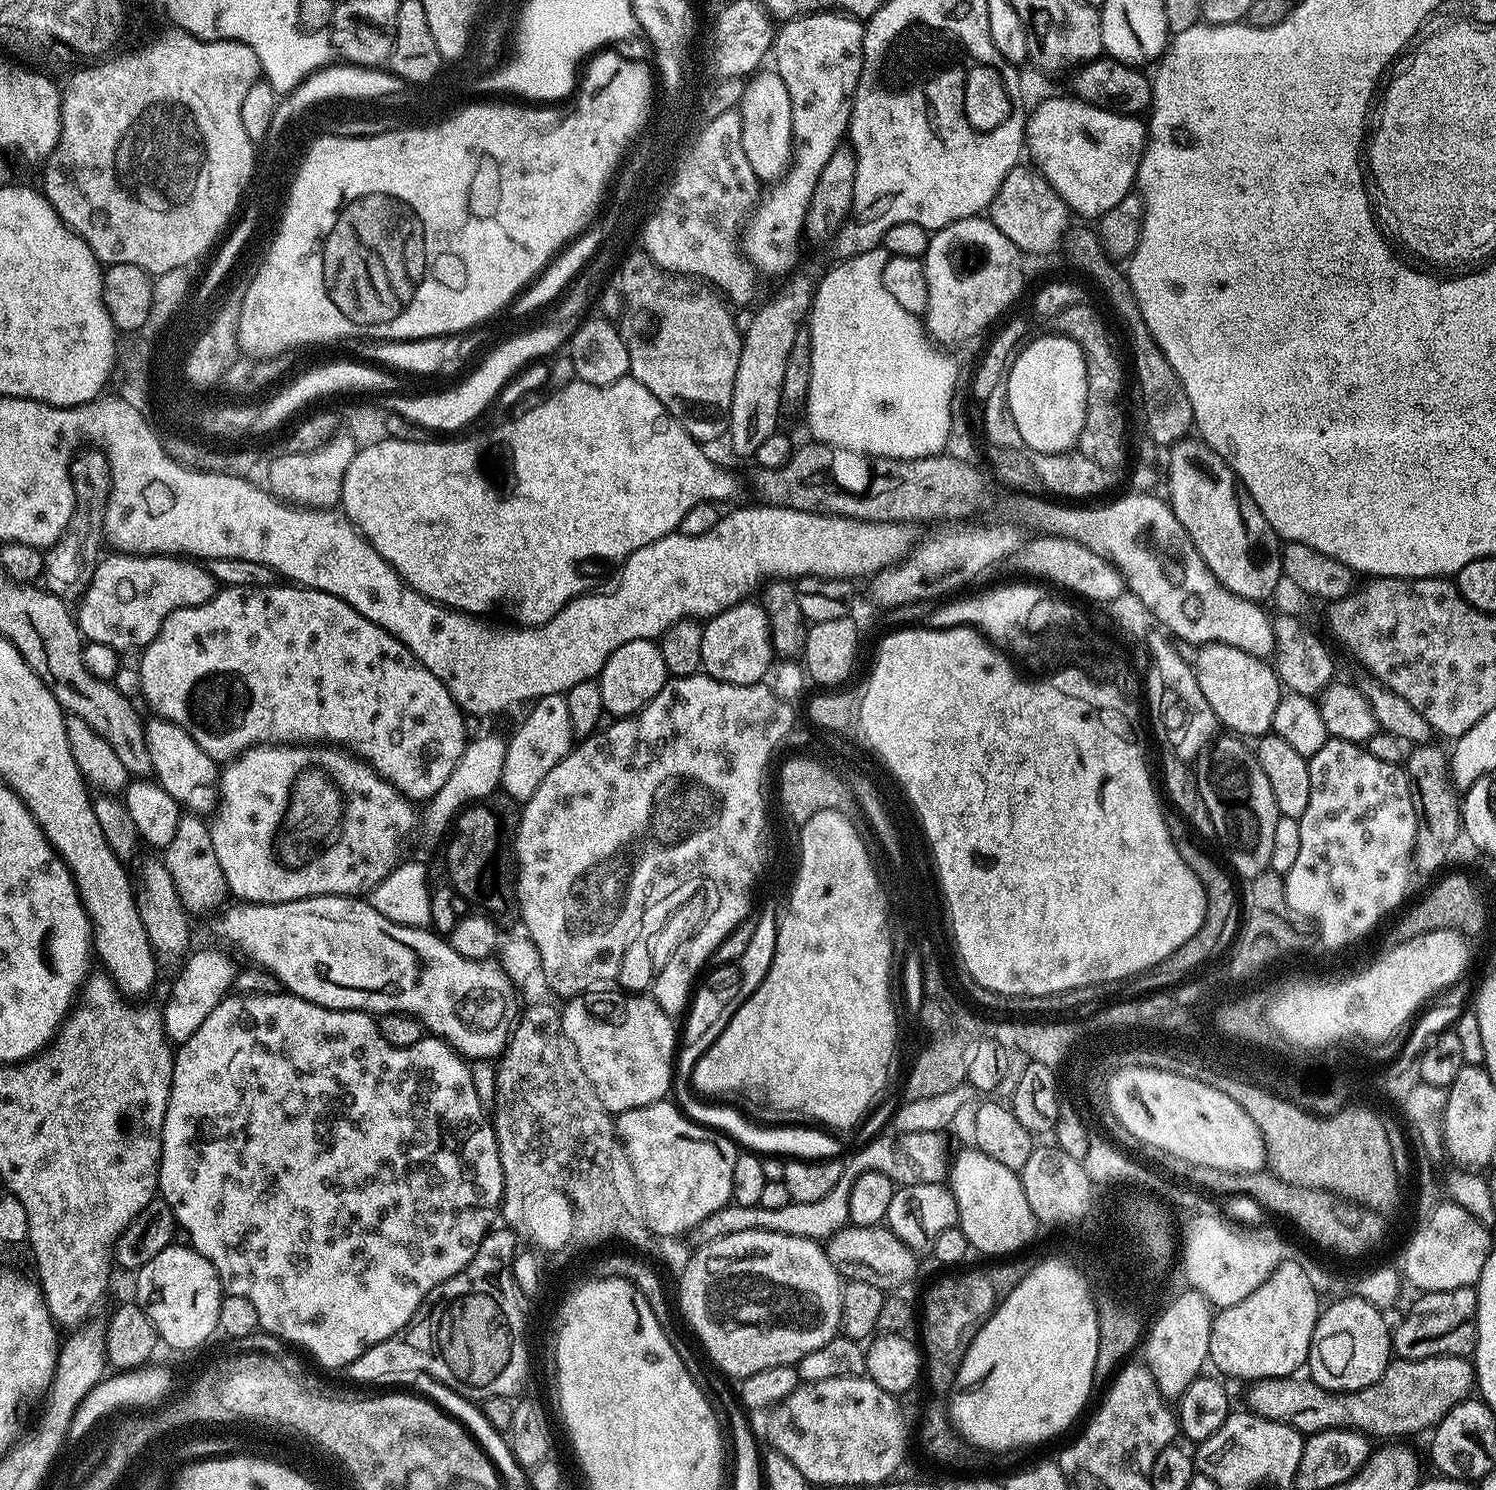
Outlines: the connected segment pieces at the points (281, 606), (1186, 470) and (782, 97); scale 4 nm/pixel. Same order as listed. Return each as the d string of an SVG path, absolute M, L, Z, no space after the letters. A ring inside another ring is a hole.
M257 586L255 588L230 588L221 587L211 600L198 606L190 606L182 610L174 610L162 622L156 637L151 640L147 648L139 653L140 661L140 696L161 720L182 726L194 742L211 760L217 762L232 762L243 755L250 748L261 746L339 746L347 750L351 755L368 764L396 791L413 802L427 802L432 795L454 774L454 766L458 766L458 758L462 758L462 750L466 743L464 736L465 713L454 702L454 698L446 690L444 683L422 662L411 650L398 638L394 638L382 626L370 622L358 610L354 610L342 598L334 594L319 592L317 588L303 586L284 586L288 588L276 588L277 586Z
M1185 438L1171 445L1169 452L1172 453L1168 456L1168 472L1166 468L1166 486L1168 482L1166 496L1172 505L1172 513L1176 515L1178 522L1182 522L1198 554L1202 554L1206 566L1226 586L1226 590L1238 594L1244 600L1264 602L1264 599L1279 584L1282 584L1280 570L1282 541L1280 537L1270 526L1270 522L1266 522L1254 498L1250 498L1248 491L1238 483L1232 467L1205 440Z
M760 70L755 73L744 84L744 92L741 94L741 100L738 105L738 111L740 113L740 125L742 126L742 150L746 150L746 159L750 161L750 167L754 170L756 177L762 182L775 182L788 171L792 162L792 115L790 114L790 94L786 94L786 82L782 82L780 75L774 70Z

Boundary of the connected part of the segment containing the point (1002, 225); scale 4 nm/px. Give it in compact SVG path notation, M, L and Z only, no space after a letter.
M1014 167L1010 174L1006 174L1002 186L998 186L998 194L994 194L986 210L986 216L994 226L998 226L998 230L1002 230L1002 234L1006 234L1006 238L1010 238L1010 242L1014 242L1021 253L1044 256L1059 244L1061 247L1070 228L1070 213L1066 202L1044 181L1035 167L1024 167Z

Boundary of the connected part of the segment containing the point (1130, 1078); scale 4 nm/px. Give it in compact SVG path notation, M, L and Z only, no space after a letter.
M1126 1068L1120 1069L1109 1077L1106 1095L1116 1120L1132 1136L1137 1136L1149 1149L1166 1151L1188 1163L1208 1166L1226 1172L1263 1172L1266 1168L1267 1150L1264 1148L1263 1134L1254 1124L1246 1111L1222 1090L1206 1085L1204 1082L1186 1078L1181 1074L1163 1072L1161 1069Z

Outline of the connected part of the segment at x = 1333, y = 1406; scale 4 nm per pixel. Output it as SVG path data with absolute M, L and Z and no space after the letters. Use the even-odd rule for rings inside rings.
M1431 1356L1421 1360L1393 1359L1378 1382L1353 1392L1329 1392L1327 1388L1318 1386L1311 1378L1296 1380L1295 1375L1271 1376L1265 1380L1257 1380L1248 1392L1247 1407L1257 1416L1282 1422L1291 1428L1297 1428L1301 1434L1326 1432L1330 1428L1342 1428L1353 1432L1362 1432L1369 1438L1408 1438L1415 1432L1427 1433L1435 1429L1440 1419L1454 1406L1469 1399L1476 1388L1476 1370L1471 1359L1463 1356Z

